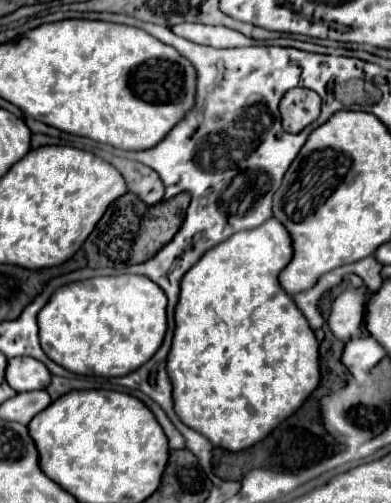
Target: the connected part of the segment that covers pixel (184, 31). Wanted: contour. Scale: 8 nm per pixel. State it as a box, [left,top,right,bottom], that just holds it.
[170,24,258,48]

